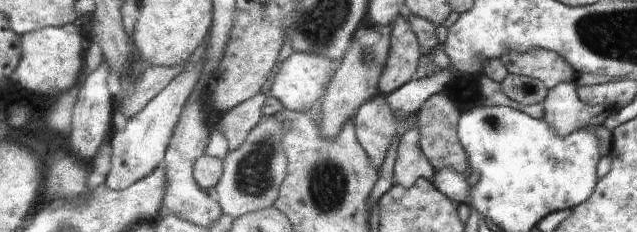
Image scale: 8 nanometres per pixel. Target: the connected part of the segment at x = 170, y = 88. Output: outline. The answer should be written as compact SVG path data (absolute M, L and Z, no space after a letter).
M202 61L196 65L186 64L186 70L175 78L171 85L168 85L153 101L150 101L143 111L131 117L124 129L112 135L114 156L112 157L112 170L106 181L110 189L130 189L164 165L171 140L185 111L185 102L197 87L203 66Z

